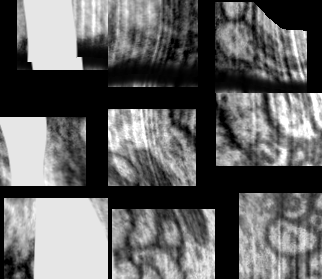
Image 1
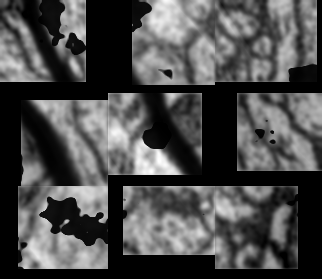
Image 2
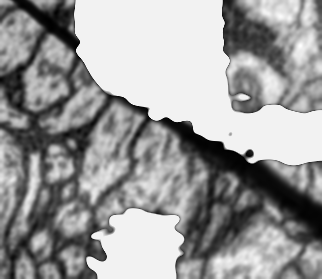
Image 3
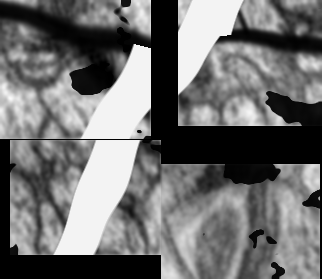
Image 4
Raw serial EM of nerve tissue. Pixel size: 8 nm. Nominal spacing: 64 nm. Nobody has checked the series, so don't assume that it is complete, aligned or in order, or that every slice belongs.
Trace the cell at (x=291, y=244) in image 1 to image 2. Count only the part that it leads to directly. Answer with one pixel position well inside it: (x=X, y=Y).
(x=238, y=24)

